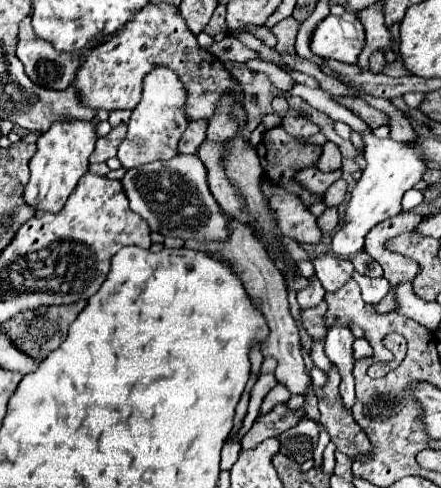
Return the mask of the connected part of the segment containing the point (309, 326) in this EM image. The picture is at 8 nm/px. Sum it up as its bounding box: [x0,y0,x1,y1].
[301,301,327,339]

